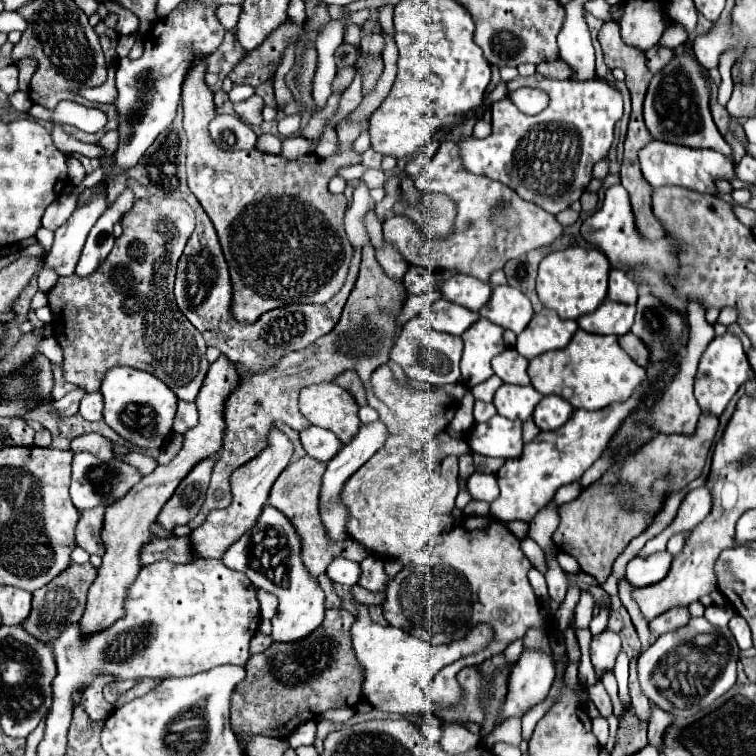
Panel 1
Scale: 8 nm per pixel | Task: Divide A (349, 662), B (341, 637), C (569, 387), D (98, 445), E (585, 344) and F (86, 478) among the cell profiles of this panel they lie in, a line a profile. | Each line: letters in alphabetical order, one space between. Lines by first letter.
A B
C E
D
F

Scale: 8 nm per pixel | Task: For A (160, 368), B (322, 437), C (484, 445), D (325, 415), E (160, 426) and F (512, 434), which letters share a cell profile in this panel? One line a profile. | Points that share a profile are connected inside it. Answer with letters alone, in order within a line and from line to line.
A
B
C F
D
E

